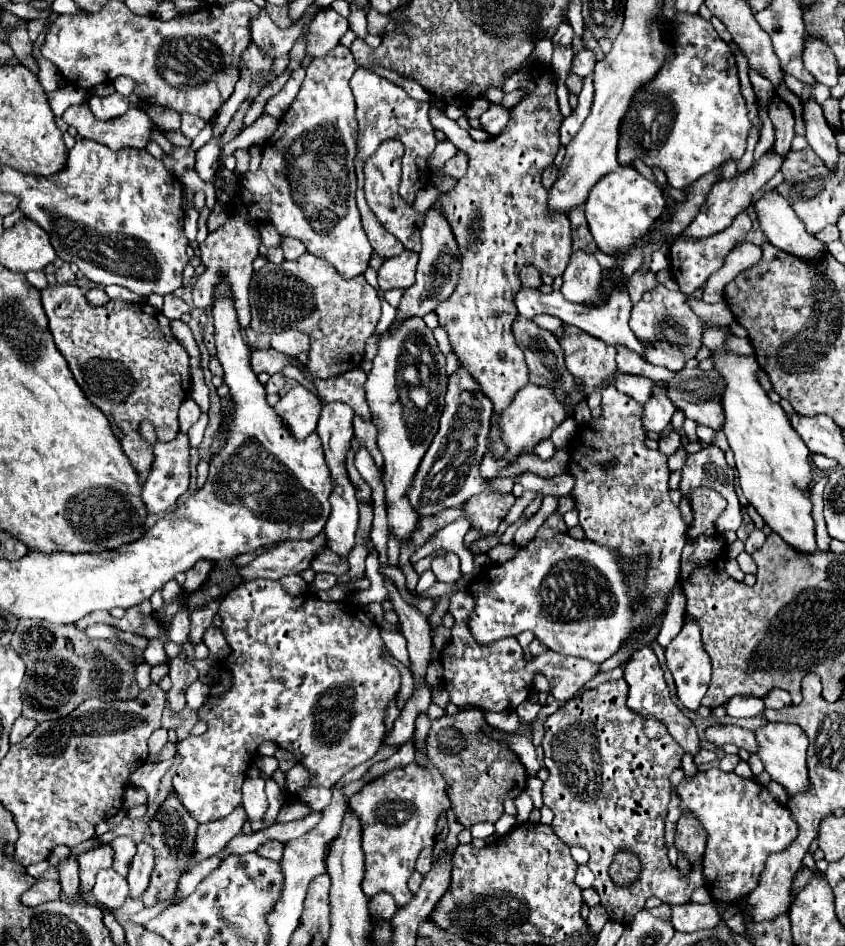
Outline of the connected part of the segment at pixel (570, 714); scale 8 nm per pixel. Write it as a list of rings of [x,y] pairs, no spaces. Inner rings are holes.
[[[620,678],[604,682],[598,688],[588,690],[578,698],[572,698],[556,714],[546,718],[546,734],[542,740],[544,766],[550,772],[548,780],[542,786],[542,798],[544,806],[554,812],[554,820],[550,826],[562,842],[574,842],[576,846],[582,846],[590,852],[588,868],[596,876],[592,888],[598,892],[602,906],[608,910],[608,916],[616,922],[626,922],[630,916],[640,912],[650,896],[656,896],[666,904],[684,904],[690,900],[690,894],[696,888],[704,886],[702,866],[698,864],[696,870],[690,870],[688,878],[682,878],[678,868],[670,866],[664,846],[664,818],[672,792],[668,776],[680,766],[684,750],[680,750],[680,744],[676,744],[668,730],[664,730],[662,722],[644,718],[628,710],[626,696],[628,684],[624,678]],[[622,846],[638,852],[642,860],[642,872],[634,884],[618,888],[608,876],[608,866],[612,862],[612,856]]]

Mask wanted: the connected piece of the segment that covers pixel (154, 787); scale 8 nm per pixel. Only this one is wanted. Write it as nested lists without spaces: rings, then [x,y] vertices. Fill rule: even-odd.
[[[160,762],[160,764],[142,764],[140,768],[136,768],[130,778],[128,784],[136,786],[136,788],[144,788],[148,792],[148,800],[152,800],[158,792],[158,784],[160,778],[164,776],[164,772],[170,768],[172,762]]]

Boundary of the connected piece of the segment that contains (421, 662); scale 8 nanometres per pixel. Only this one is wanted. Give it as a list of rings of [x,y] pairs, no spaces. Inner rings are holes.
[[[384,580],[384,586],[388,588],[388,592],[392,596],[392,604],[398,614],[402,634],[408,642],[408,654],[410,654],[410,662],[412,662],[410,672],[414,676],[414,690],[416,690],[416,682],[424,682],[426,668],[430,662],[430,652],[432,652],[430,626],[428,626],[426,616],[418,608],[410,606],[402,600],[402,596],[396,590],[396,586],[392,584],[392,580]]]

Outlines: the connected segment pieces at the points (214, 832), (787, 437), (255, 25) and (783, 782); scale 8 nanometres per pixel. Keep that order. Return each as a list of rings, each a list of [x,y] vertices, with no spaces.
[[[238,804],[236,810],[232,814],[228,814],[226,818],[220,818],[216,822],[208,822],[208,824],[200,824],[198,834],[196,834],[196,854],[194,854],[194,862],[202,862],[208,856],[218,854],[236,834],[240,834],[244,822],[248,820],[248,816],[244,814],[244,806]]]
[[[704,324],[704,336],[702,336],[702,344],[710,350],[712,360],[714,360],[714,368],[722,372],[724,382],[726,382],[726,390],[724,390],[724,434],[728,436],[728,444],[734,452],[736,458],[736,472],[738,472],[738,482],[740,488],[748,500],[750,506],[756,508],[756,512],[764,518],[766,526],[772,528],[772,532],[776,532],[784,542],[788,542],[788,546],[792,546],[798,554],[812,554],[816,552],[816,538],[814,538],[814,518],[812,518],[812,502],[810,502],[810,482],[812,482],[812,468],[810,468],[810,460],[808,460],[808,448],[804,446],[802,438],[792,430],[786,412],[780,408],[780,404],[772,402],[766,392],[762,390],[762,386],[756,380],[756,372],[758,372],[758,362],[754,356],[734,356],[734,354],[726,354],[724,352],[724,340],[730,336],[728,328],[708,328]]]
[[[260,8],[260,12],[252,18],[252,26],[250,26],[252,42],[276,58],[292,50],[296,38],[300,36],[300,30],[302,30],[302,20],[298,20],[290,28],[278,28],[268,16],[266,8]]]
[[[766,722],[756,730],[756,740],[760,742],[758,756],[764,762],[766,772],[772,776],[774,782],[778,782],[790,796],[800,794],[810,790],[810,780],[808,780],[808,768],[806,768],[806,748],[808,748],[808,738],[796,724],[784,724],[784,722]]]

